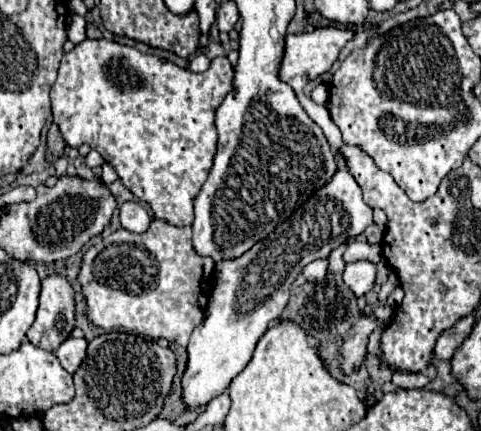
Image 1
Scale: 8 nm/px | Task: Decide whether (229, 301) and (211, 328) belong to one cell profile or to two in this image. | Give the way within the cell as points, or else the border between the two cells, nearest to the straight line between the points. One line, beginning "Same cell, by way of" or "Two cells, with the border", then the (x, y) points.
Same cell, by way of (224, 315)

